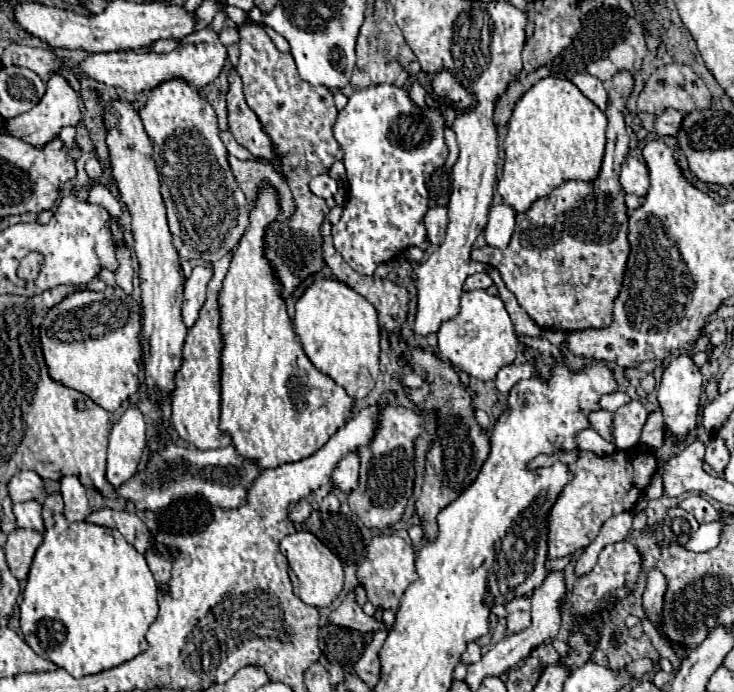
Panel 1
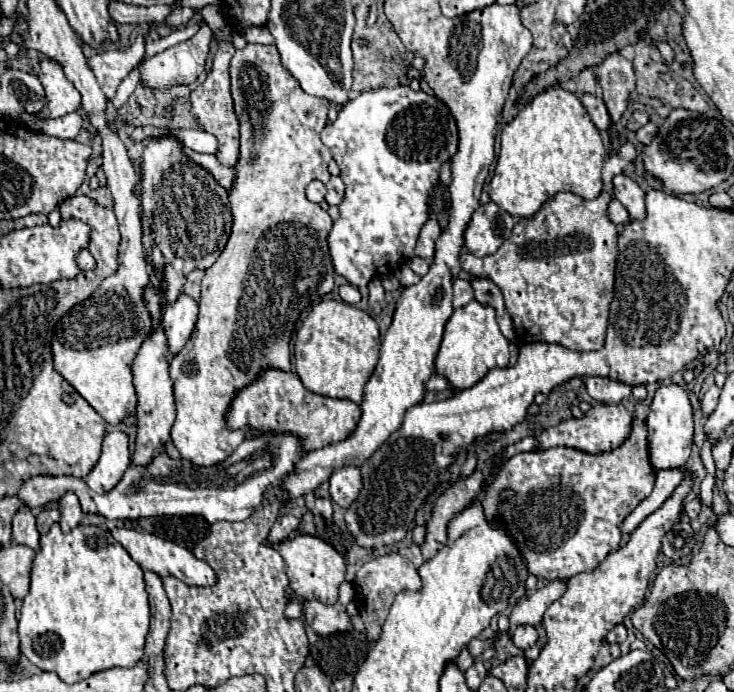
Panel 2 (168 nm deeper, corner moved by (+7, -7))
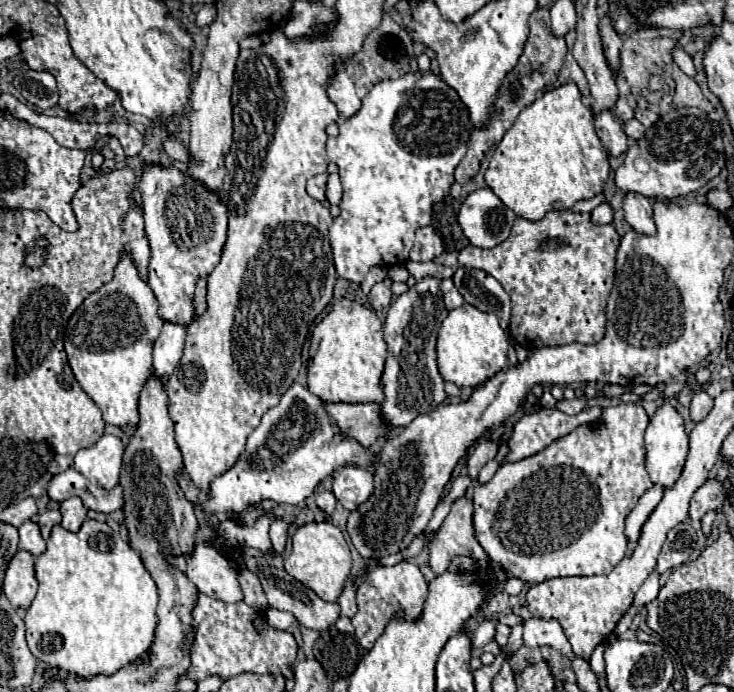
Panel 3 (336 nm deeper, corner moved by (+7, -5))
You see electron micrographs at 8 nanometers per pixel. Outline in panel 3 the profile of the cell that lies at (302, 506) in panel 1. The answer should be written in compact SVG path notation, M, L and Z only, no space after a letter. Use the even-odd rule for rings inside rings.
M275 519L271 523L271 529L269 529L269 537L271 537L271 543L273 543L273 551L275 553L283 553L285 547L287 547L287 523L283 519Z

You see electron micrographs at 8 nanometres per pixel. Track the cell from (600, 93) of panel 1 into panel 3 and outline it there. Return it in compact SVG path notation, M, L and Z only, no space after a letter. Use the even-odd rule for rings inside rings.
M603 111L603 113L595 115L595 131L597 131L599 139L603 141L603 147L609 151L609 155L619 157L627 151L629 139L627 139L625 131L621 129L619 121L611 115L611 111Z

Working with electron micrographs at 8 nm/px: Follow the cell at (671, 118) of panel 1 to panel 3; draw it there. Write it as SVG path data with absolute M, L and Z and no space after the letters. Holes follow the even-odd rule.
M637 119L627 121L627 123L623 125L623 131L625 131L625 133L627 133L627 137L629 137L629 139L633 139L633 141L637 141L637 139L641 139L641 137L645 135L645 127L643 127Z

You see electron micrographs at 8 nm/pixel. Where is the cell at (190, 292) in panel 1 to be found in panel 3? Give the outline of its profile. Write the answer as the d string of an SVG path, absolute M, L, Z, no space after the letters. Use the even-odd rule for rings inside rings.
M165 323L159 339L153 345L153 375L167 383L169 375L179 365L185 343L185 327L175 323Z

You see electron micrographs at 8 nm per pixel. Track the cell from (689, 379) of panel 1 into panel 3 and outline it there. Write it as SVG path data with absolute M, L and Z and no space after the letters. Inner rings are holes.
M669 403L661 405L657 409L657 413L651 417L651 423L647 427L645 433L645 447L647 447L647 473L651 477L651 481L655 485L661 485L665 489L673 487L673 483L679 479L685 459L687 459L687 451L689 451L689 437L683 429L683 419L677 413L677 409Z

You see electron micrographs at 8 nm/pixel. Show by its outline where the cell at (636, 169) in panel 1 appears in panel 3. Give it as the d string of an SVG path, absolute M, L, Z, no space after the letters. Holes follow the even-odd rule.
M629 193L623 197L623 211L627 223L641 235L655 235L657 227L653 223L651 201L639 193Z

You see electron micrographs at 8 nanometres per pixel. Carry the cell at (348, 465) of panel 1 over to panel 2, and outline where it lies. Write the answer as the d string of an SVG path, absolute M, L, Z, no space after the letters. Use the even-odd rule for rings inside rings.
M341 467L329 479L329 493L331 499L347 509L361 491L361 473L359 467Z

